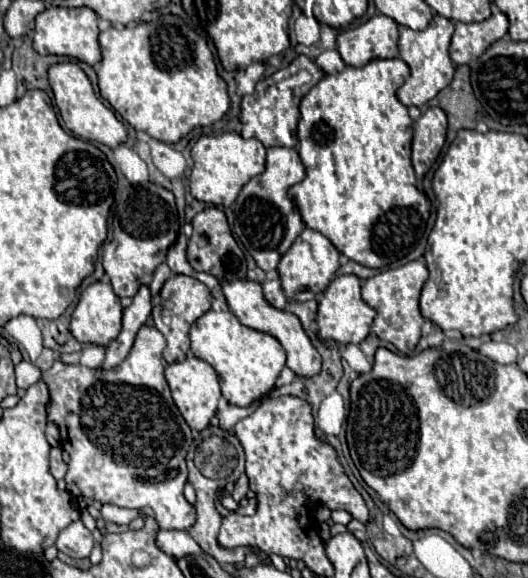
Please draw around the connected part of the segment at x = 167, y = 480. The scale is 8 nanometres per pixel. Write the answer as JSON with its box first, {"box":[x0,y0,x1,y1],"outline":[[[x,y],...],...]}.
{"box":[43,326,197,530],"outline":[[[143,326],[137,332],[135,344],[129,356],[113,370],[93,370],[81,364],[55,362],[43,372],[43,382],[49,388],[51,400],[47,404],[47,422],[57,426],[61,434],[61,446],[69,454],[69,470],[65,482],[75,482],[87,500],[97,500],[101,504],[115,504],[123,508],[143,508],[149,506],[155,512],[155,520],[163,530],[189,530],[197,512],[183,496],[183,486],[187,482],[185,456],[193,442],[191,428],[179,414],[169,384],[163,376],[165,360],[163,350],[167,340],[153,326]]]}

